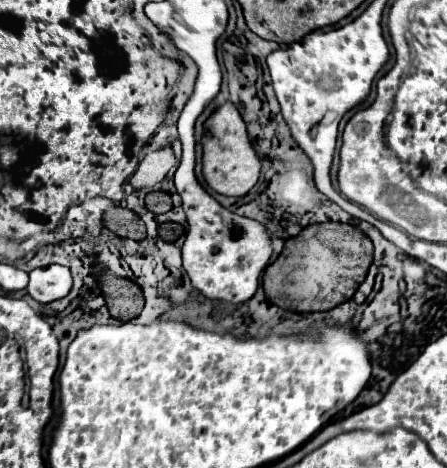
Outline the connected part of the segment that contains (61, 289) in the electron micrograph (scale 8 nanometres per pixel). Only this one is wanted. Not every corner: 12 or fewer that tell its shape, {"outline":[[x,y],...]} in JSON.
{"outline":[[58,264],[30,272],[28,294],[48,304],[72,288],[70,270]]}

